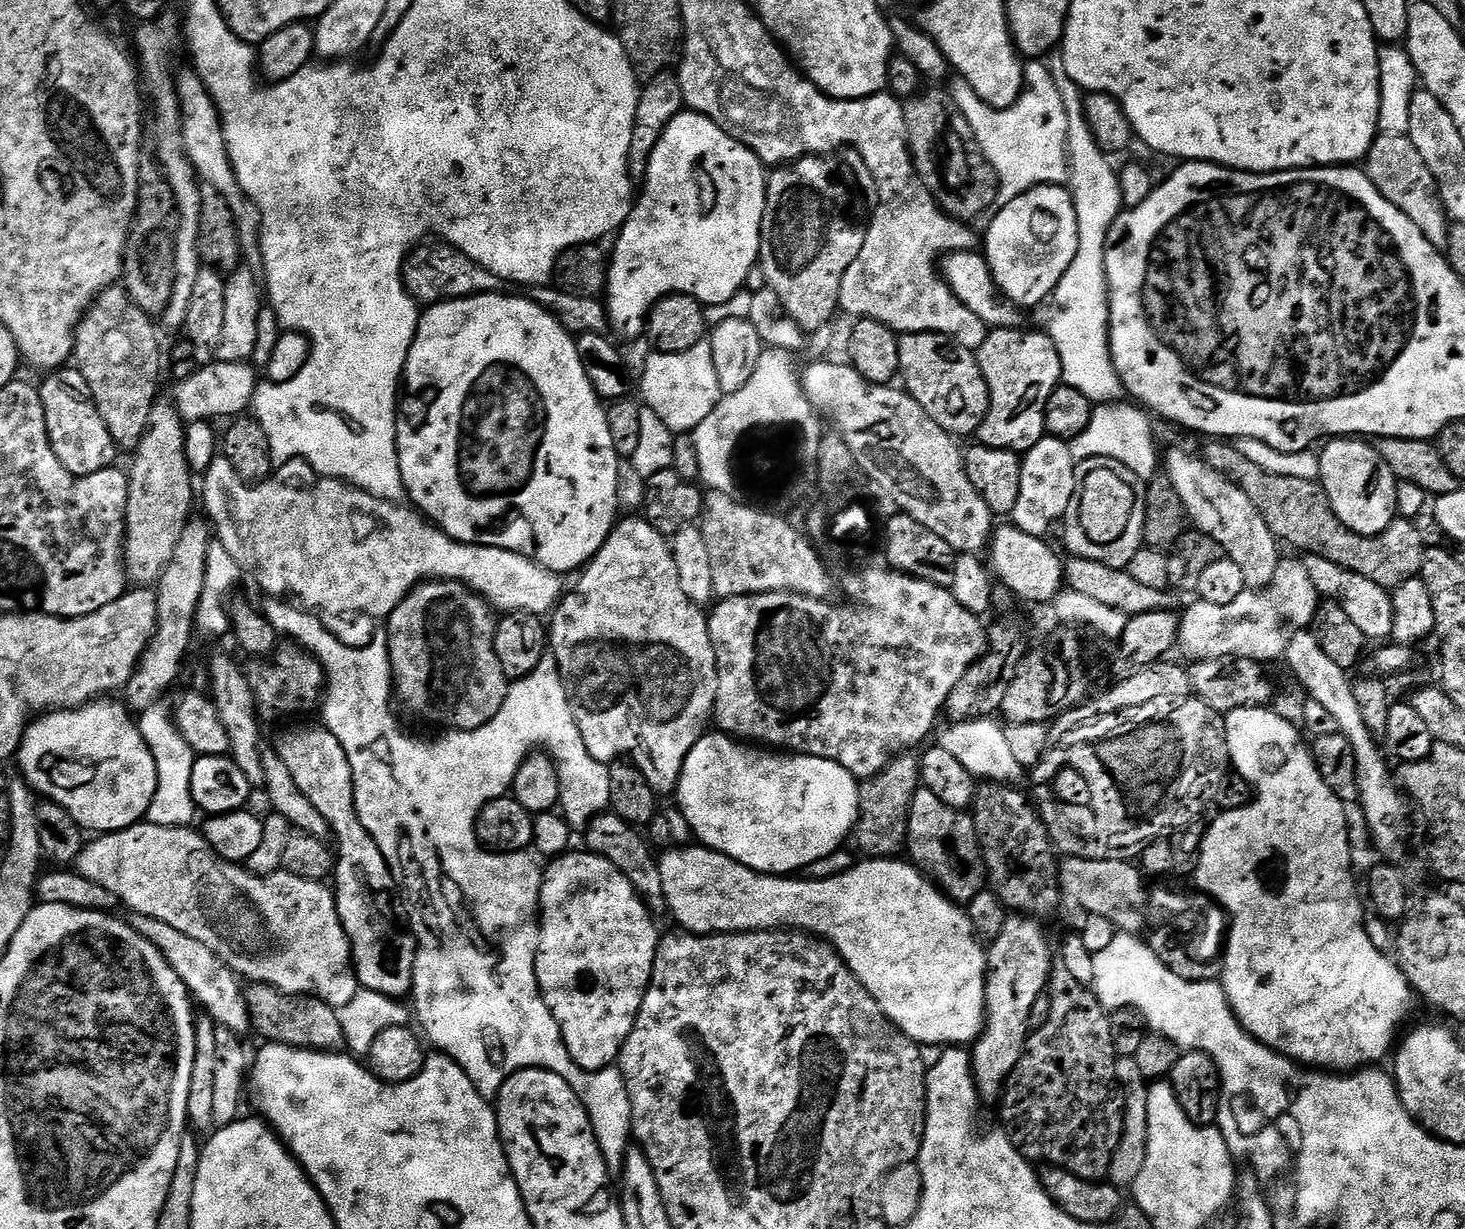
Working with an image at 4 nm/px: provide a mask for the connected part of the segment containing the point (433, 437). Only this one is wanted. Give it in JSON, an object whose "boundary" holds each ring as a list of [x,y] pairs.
{"boundary":[[[501,290],[483,292],[477,296],[460,296],[456,300],[441,300],[439,304],[423,309],[404,367],[402,388],[406,394],[399,397],[396,413],[396,449],[404,491],[407,499],[412,499],[411,503],[435,527],[460,544],[480,544],[483,548],[510,550],[538,562],[549,572],[575,573],[598,555],[618,523],[616,503],[620,500],[622,457],[614,450],[605,405],[590,378],[586,378],[584,360],[578,354],[573,333],[567,332],[552,313],[541,304],[535,304],[527,295],[507,296],[506,292]]]}

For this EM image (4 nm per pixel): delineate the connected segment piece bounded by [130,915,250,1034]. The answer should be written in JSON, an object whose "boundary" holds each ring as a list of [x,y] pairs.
{"boundary":[[[133,915],[131,917],[130,923],[132,927],[136,929],[137,932],[141,932],[141,934],[143,934],[146,937],[146,939],[148,939],[148,941],[150,941],[154,946],[158,946],[158,950],[160,951],[160,953],[162,953],[162,955],[164,955],[164,957],[166,957],[166,959],[168,959],[172,963],[176,973],[183,978],[184,984],[187,985],[188,987],[188,991],[191,992],[193,997],[195,997],[195,999],[198,1001],[199,1007],[201,1009],[203,1009],[202,1007],[204,1007],[205,1010],[209,1012],[209,1013],[208,1012],[205,1012],[205,1013],[207,1013],[207,1015],[211,1017],[211,1019],[215,1021],[215,1023],[219,1025],[219,1027],[228,1028],[229,1031],[235,1034],[243,1034],[242,1032],[246,1030],[249,1031],[250,1021],[248,1019],[248,1006],[247,1006],[245,997],[242,995],[242,988],[240,992],[240,984],[242,985],[241,977],[237,976],[236,973],[233,972],[232,967],[230,967],[230,965],[228,965],[228,963],[226,963],[222,958],[218,958],[218,954],[214,954],[214,950],[210,950],[202,942],[197,942],[196,939],[190,938],[190,934],[182,934],[182,930],[174,930],[174,926],[166,926],[166,922],[158,922],[158,918],[150,918],[149,916]]]}

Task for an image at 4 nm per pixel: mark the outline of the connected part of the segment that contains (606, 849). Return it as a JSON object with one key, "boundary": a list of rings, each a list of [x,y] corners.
{"boundary":[[[609,810],[603,812],[601,816],[594,817],[587,828],[583,829],[583,847],[595,856],[601,856],[614,862],[614,866],[618,866],[618,870],[622,870],[622,874],[626,874],[626,878],[630,878],[634,890],[648,905],[649,912],[659,914],[661,911],[663,913],[666,905],[658,860],[649,841],[641,833],[640,837],[636,832],[639,831],[633,825],[627,824],[621,816],[617,816],[615,812]]]}

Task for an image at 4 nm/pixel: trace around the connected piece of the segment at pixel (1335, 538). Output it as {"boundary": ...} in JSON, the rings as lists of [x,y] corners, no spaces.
{"boundary":[[[1212,438],[1207,443],[1202,451],[1203,460],[1234,482],[1234,486],[1254,502],[1277,541],[1284,543],[1285,540],[1300,551],[1297,553],[1326,558],[1346,570],[1354,570],[1354,574],[1362,574],[1362,578],[1370,578],[1370,582],[1378,582],[1378,586],[1389,590],[1396,589],[1396,580],[1404,583],[1419,577],[1426,541],[1411,519],[1397,518],[1389,528],[1382,530],[1382,534],[1363,536],[1347,528],[1338,514],[1334,514],[1327,494],[1317,481],[1268,473],[1240,454],[1232,442]]]}

